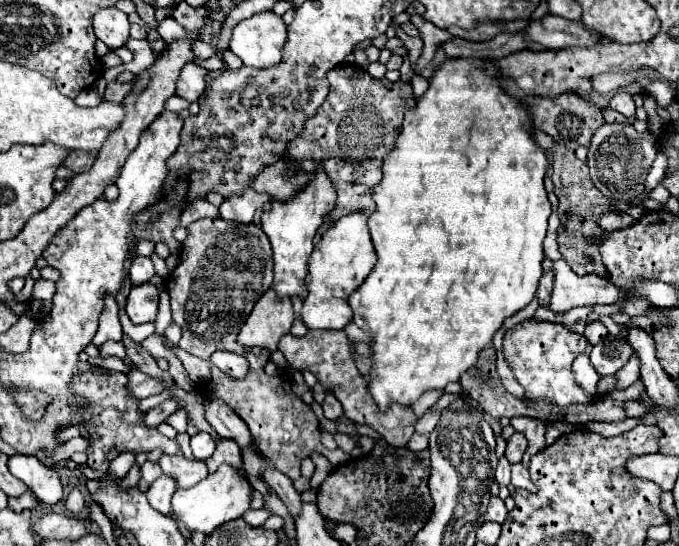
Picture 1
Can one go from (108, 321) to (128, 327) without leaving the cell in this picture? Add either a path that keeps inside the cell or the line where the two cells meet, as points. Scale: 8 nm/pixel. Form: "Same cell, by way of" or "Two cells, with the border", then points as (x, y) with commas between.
Two cells, with the border (120, 305), (118, 307), (118, 315), (120, 318), (120, 323), (122, 324), (122, 330), (124, 332), (124, 335)

